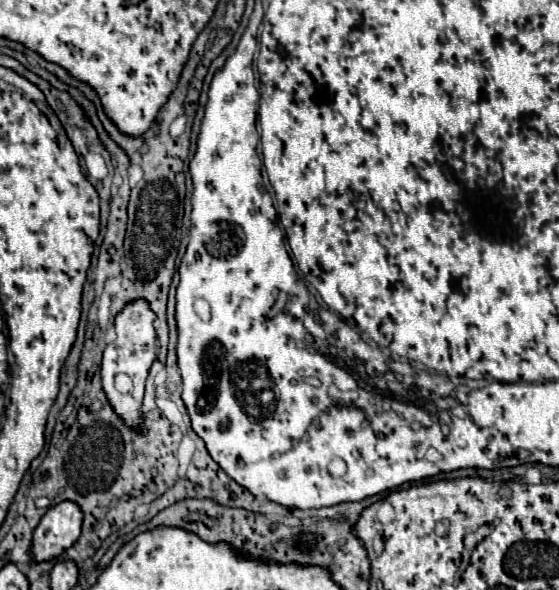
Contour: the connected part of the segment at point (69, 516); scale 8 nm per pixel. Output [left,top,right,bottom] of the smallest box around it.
[32,502,82,562]

